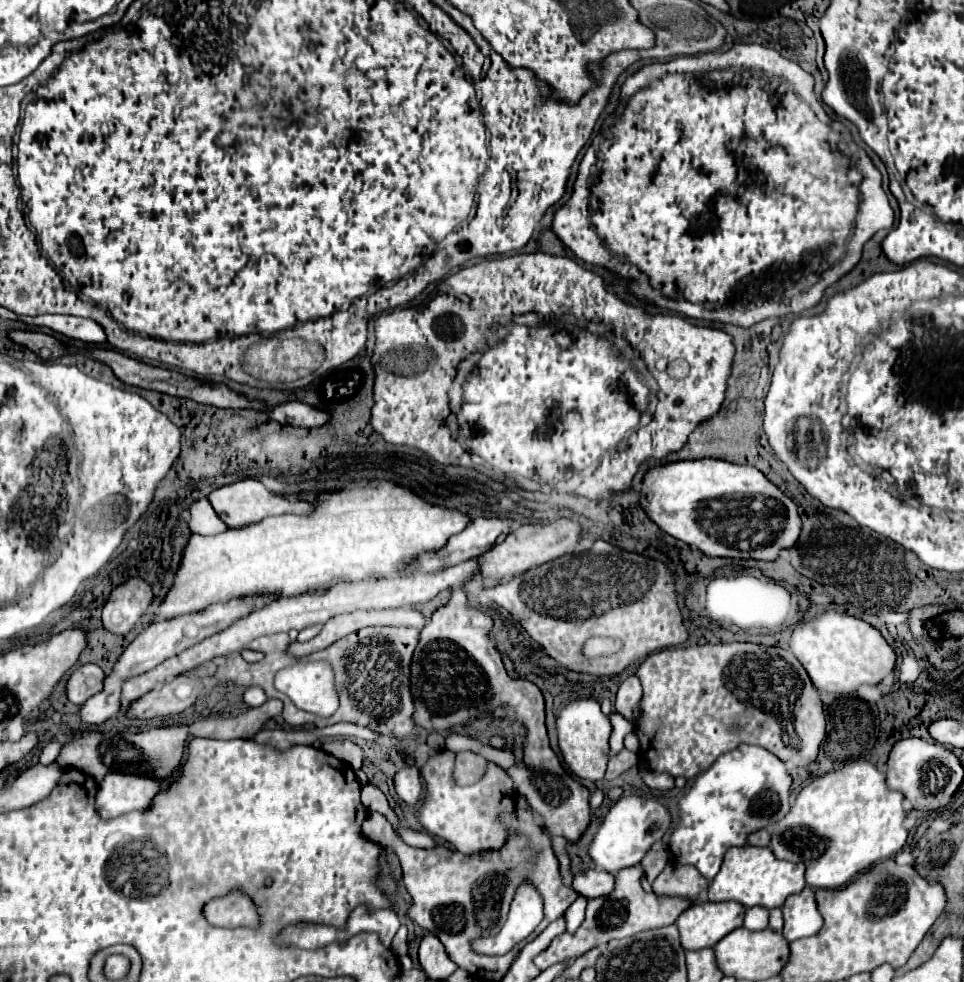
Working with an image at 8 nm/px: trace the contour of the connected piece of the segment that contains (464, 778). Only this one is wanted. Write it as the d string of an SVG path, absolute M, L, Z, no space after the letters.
M456 752L456 766L454 766L454 780L460 786L478 782L488 768L488 760L476 752Z

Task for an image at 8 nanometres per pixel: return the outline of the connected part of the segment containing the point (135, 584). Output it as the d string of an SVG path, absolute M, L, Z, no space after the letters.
M132 578L112 590L102 610L104 628L112 634L126 636L138 626L144 612L154 602L152 588L138 578Z

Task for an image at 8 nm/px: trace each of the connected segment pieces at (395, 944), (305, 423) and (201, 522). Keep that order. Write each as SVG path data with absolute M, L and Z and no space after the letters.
M401 925L392 941L392 949L401 957L408 954L408 930L407 927Z
M282 402L268 410L268 416L278 424L302 426L302 428L318 428L328 422L328 412L316 410L302 402Z
M202 498L190 506L190 530L202 536L214 536L220 532L226 532L228 526L216 516L216 510L212 504L208 504L208 498Z

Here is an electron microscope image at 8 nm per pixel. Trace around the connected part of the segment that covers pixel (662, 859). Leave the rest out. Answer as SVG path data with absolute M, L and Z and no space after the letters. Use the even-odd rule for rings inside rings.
M656 842L644 856L644 860L640 862L644 866L644 872L646 872L646 880L652 884L654 878L662 872L662 868L668 864L670 860L670 854L668 854L668 848L664 842Z

